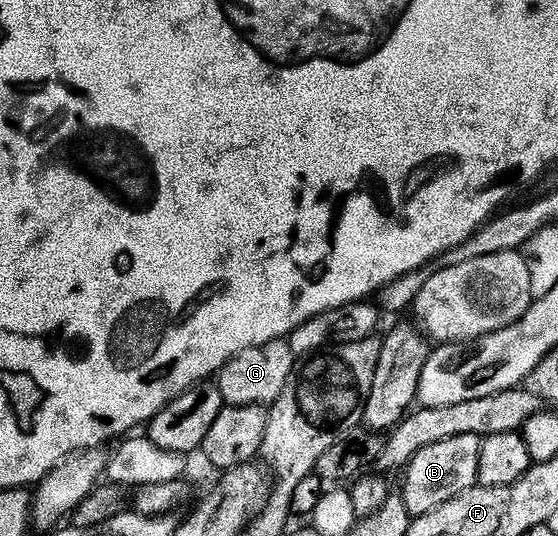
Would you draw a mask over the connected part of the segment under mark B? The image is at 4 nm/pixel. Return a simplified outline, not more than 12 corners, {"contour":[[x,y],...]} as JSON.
{"contour":[[482,437],[421,445],[404,465],[410,517],[477,484]]}

